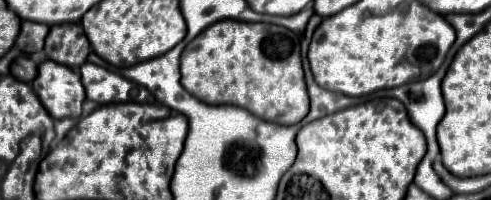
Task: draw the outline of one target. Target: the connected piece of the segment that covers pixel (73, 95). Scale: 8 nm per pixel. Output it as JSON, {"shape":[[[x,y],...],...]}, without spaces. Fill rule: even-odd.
{"shape":[[[55,61],[39,63],[39,75],[31,83],[53,119],[79,119],[85,101],[81,75]]]}

